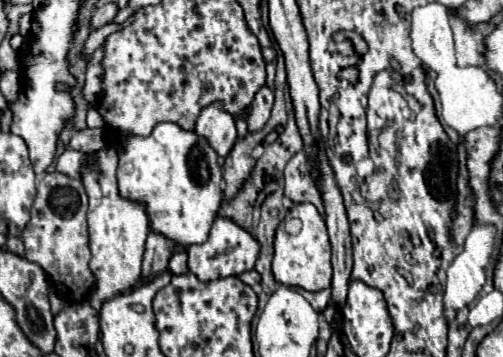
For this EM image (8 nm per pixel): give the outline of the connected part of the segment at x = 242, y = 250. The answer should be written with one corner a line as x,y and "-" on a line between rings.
218,216
210,230
210,238
204,244
188,246
186,252
190,272
196,274
198,280
208,282
226,276
240,276
242,272
252,270
256,264
256,256
260,254
260,244
256,244
256,238
246,228
240,228
232,218

